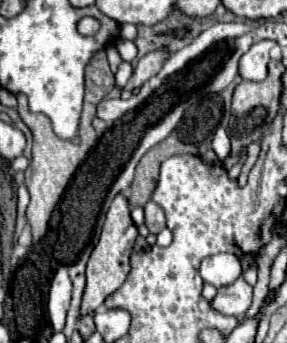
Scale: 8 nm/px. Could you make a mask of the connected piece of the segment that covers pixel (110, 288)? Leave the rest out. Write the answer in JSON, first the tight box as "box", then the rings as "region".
{"box":[81,192,139,314],"region":[[[121,192],[111,202],[111,208],[107,212],[99,244],[95,246],[95,250],[89,258],[89,264],[87,264],[87,288],[85,288],[83,302],[81,302],[81,314],[91,314],[95,308],[99,308],[105,302],[105,298],[109,294],[113,294],[125,282],[125,278],[131,270],[129,256],[131,256],[137,234],[139,232],[137,232],[137,226],[131,220],[131,210],[129,210],[127,196]]]}

